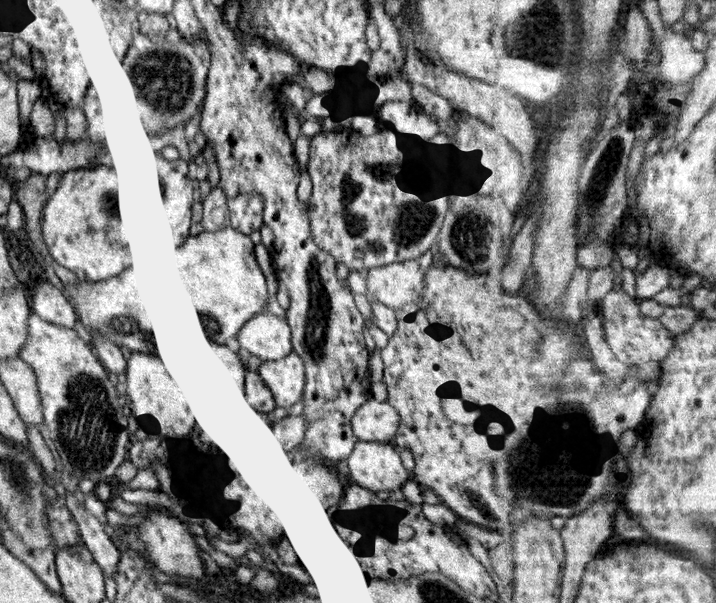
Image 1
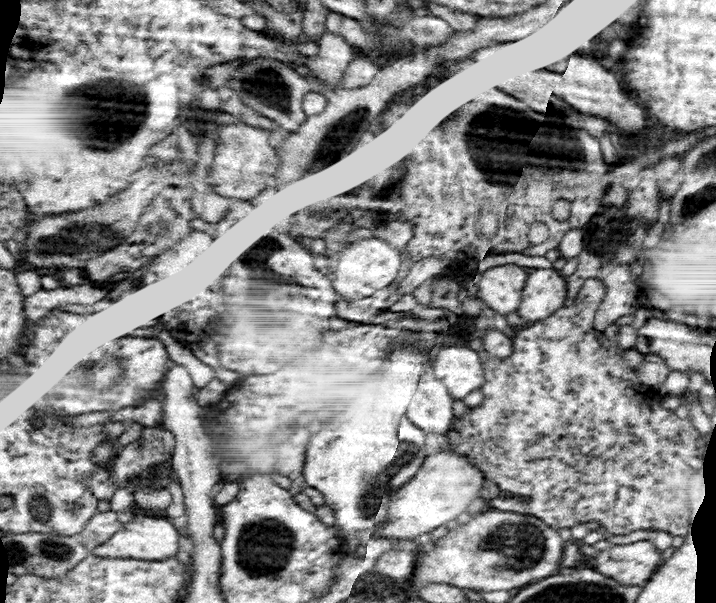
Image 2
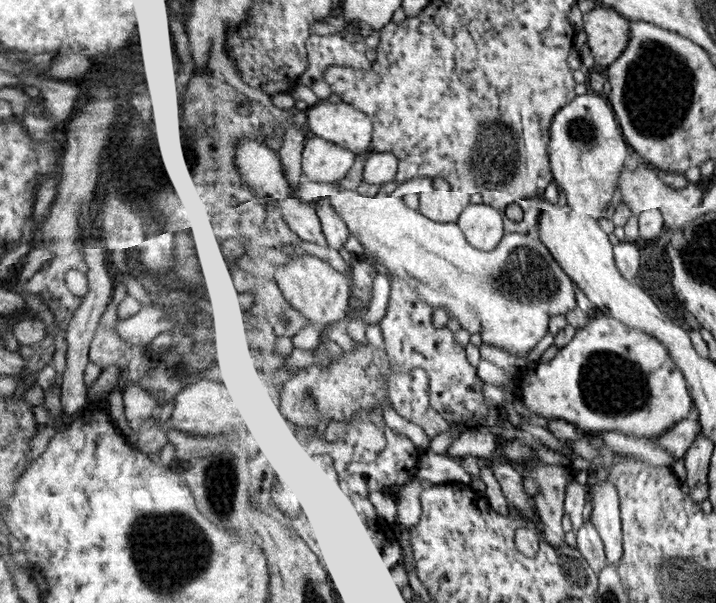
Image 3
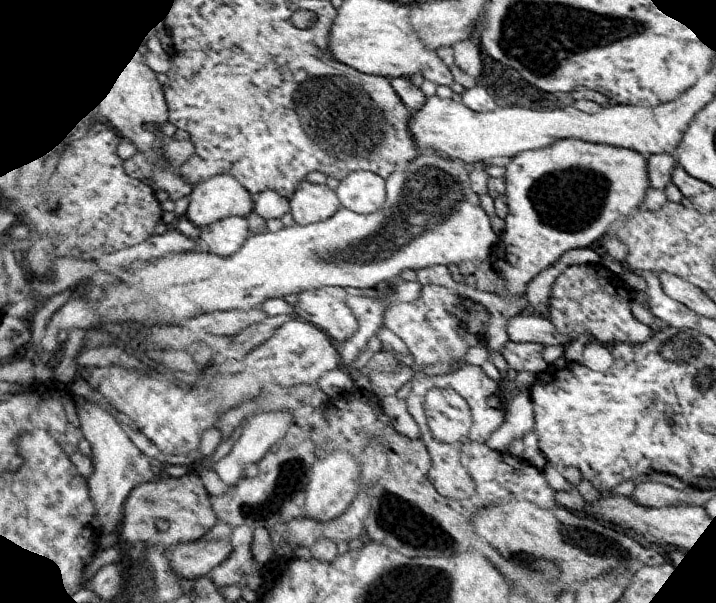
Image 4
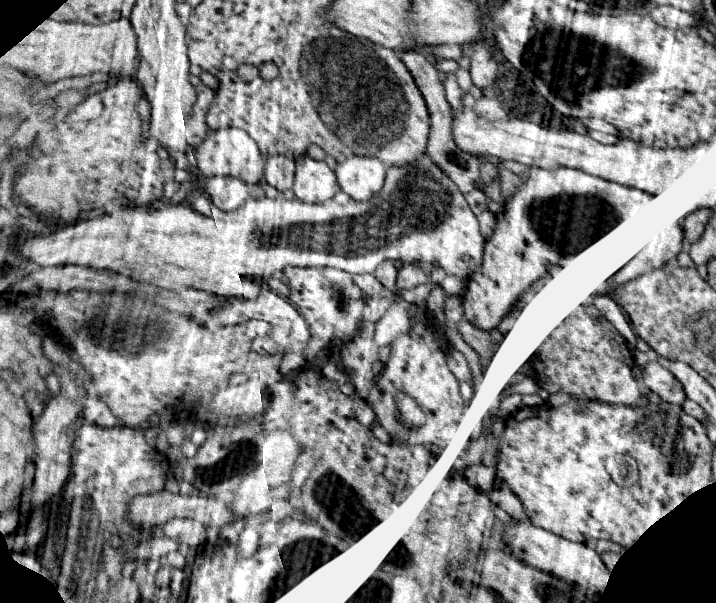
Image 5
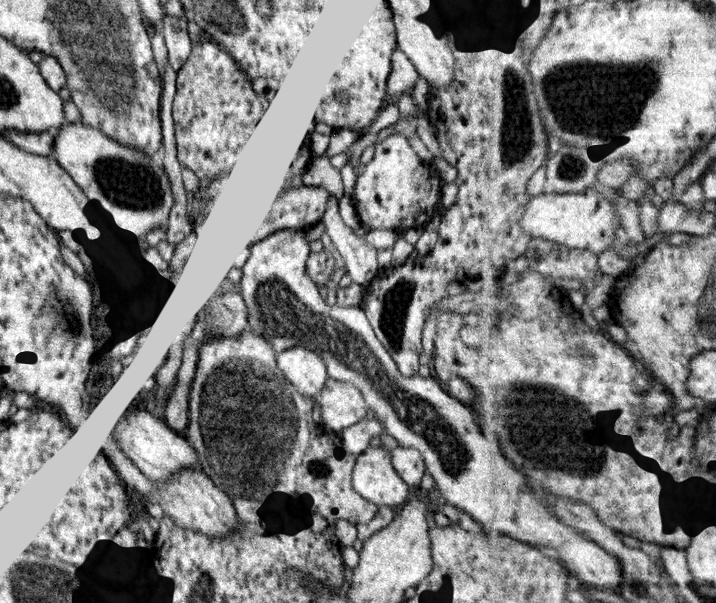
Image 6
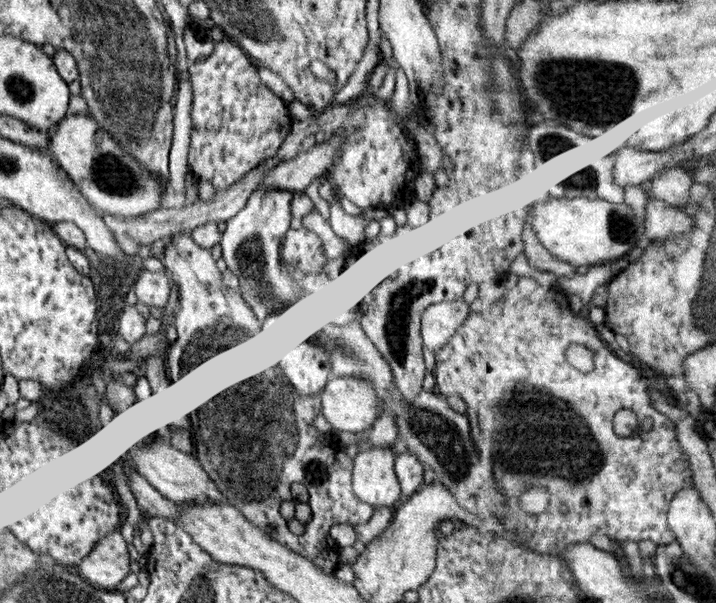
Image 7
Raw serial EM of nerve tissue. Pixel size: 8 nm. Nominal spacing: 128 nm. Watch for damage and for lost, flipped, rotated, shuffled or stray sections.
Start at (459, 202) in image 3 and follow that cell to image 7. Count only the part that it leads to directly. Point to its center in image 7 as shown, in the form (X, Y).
(348, 404)

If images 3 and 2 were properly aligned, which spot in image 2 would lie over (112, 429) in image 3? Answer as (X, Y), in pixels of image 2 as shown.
(236, 54)

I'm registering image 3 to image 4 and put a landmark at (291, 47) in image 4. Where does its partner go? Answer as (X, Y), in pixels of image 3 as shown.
(514, 80)

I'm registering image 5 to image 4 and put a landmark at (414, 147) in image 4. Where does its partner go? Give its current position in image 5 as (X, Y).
(420, 129)

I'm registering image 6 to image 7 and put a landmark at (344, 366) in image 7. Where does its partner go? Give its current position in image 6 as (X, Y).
(350, 362)

